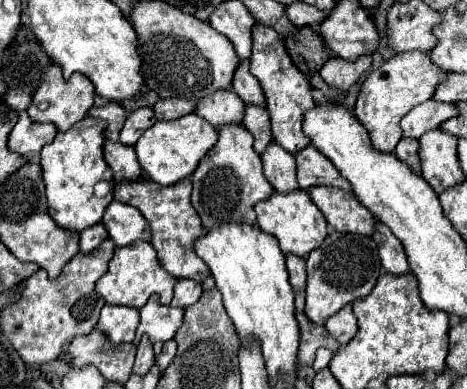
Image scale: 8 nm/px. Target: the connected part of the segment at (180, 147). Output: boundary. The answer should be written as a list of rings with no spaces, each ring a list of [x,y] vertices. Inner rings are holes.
[[[165,99],[165,101],[157,101],[153,105],[155,117],[159,119],[155,125],[151,125],[151,129],[145,129],[143,135],[139,137],[139,141],[135,143],[135,153],[137,159],[145,171],[145,175],[159,183],[159,185],[173,185],[185,177],[189,177],[195,167],[199,165],[201,157],[217,143],[217,129],[203,121],[203,117],[193,113],[195,103],[187,101],[187,99]]]

